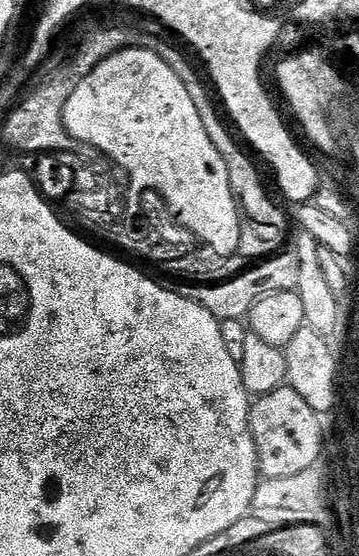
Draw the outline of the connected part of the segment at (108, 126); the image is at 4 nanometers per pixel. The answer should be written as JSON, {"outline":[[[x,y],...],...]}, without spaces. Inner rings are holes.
{"outline":[[[127,48],[103,57],[99,62],[102,63],[83,77],[72,100],[68,100],[64,110],[66,131],[72,137],[78,134],[78,138],[86,138],[86,142],[98,142],[98,146],[110,150],[114,158],[122,158],[122,162],[134,170],[138,182],[158,186],[158,190],[170,198],[170,206],[182,214],[182,222],[186,222],[190,230],[198,230],[206,242],[214,242],[222,254],[230,254],[234,246],[240,246],[242,227],[242,216],[232,192],[232,171],[224,156],[220,156],[216,144],[212,144],[208,128],[204,128],[204,120],[200,120],[200,112],[196,110],[184,80],[168,68],[155,50]]]}

